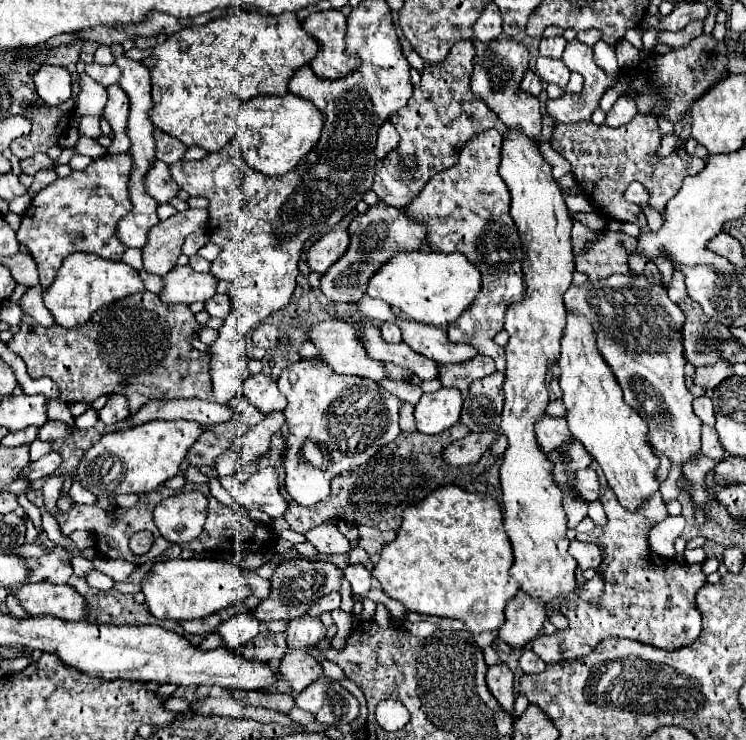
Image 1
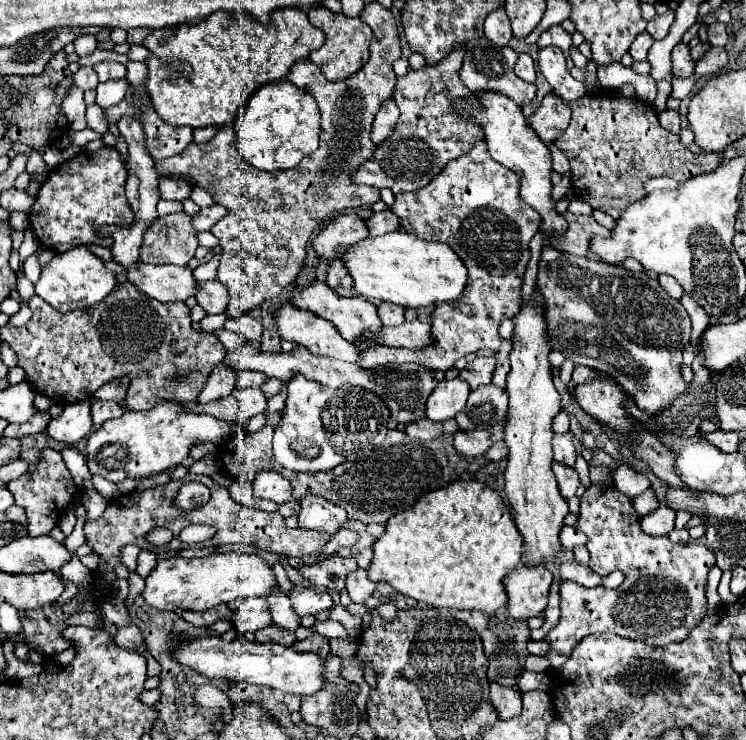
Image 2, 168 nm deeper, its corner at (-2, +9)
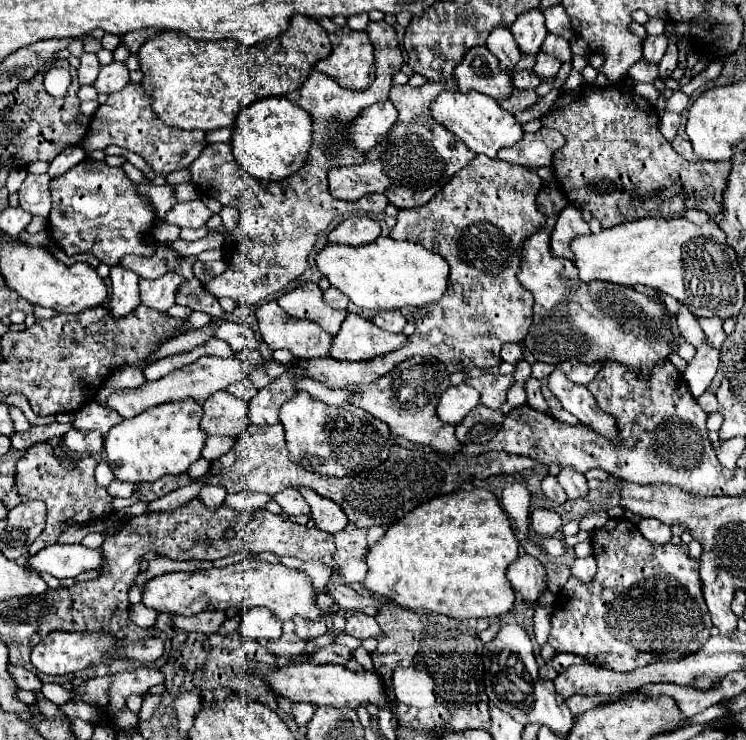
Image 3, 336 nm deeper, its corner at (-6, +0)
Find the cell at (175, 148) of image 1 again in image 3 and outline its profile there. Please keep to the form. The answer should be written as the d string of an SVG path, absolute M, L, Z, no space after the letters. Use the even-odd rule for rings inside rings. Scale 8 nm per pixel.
M127 83L121 91L111 93L107 101L95 111L87 135L81 143L87 155L91 151L105 151L107 145L119 145L127 151L133 151L141 155L155 173L169 175L173 169L189 167L199 157L207 141L205 131L183 131L167 127L163 121L157 119L151 107L151 97L143 91L141 83Z

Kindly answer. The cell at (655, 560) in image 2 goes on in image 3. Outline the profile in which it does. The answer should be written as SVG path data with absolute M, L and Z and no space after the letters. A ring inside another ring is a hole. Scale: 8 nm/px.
M609 519L607 525L603 525L601 529L593 531L593 555L597 559L597 573L589 583L583 583L579 579L569 577L569 581L561 587L561 591L557 593L557 599L553 603L553 611L551 611L551 633L549 633L549 645L557 651L557 653L573 653L573 655L581 655L587 657L591 661L599 661L607 667L611 667L613 671L633 671L635 667L641 665L649 665L655 663L659 659L677 659L681 657L681 647L685 647L685 653L695 651L699 645L703 645L709 639L709 631L711 631L711 615L707 611L705 599L703 599L703 591L697 585L697 561L687 557L687 551L681 545L673 545L673 543L663 543L663 545L655 545L651 541L647 541L637 527L631 521L625 519Z

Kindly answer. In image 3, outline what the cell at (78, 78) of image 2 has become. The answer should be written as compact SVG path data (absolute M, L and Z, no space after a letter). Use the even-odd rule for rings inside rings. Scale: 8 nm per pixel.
M83 53L79 57L81 65L77 69L77 77L79 77L79 85L91 85L99 73L99 61L95 53Z

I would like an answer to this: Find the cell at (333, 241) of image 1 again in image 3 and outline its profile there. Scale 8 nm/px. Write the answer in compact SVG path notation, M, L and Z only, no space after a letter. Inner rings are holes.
M349 217L329 233L329 241L357 247L357 245L367 245L375 241L379 233L381 233L381 227L377 221L369 217Z

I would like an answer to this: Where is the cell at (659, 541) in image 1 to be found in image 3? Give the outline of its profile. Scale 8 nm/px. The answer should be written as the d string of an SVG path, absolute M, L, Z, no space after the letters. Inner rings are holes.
M641 519L637 527L647 537L647 541L651 541L651 543L663 545L663 543L671 541L671 527L661 523L659 519Z

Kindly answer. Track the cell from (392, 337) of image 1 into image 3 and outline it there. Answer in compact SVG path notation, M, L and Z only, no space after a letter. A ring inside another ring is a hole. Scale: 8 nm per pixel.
M379 311L373 319L371 319L377 327L385 329L385 331L391 331L391 333L401 333L407 319L401 311Z

